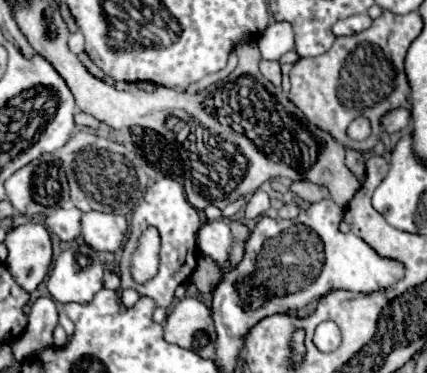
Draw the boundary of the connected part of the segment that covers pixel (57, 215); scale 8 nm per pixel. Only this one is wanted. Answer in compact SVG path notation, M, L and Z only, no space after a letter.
M64 207L54 211L52 215L46 215L44 225L48 231L56 233L62 241L72 241L80 235L80 217L82 211L76 207Z

